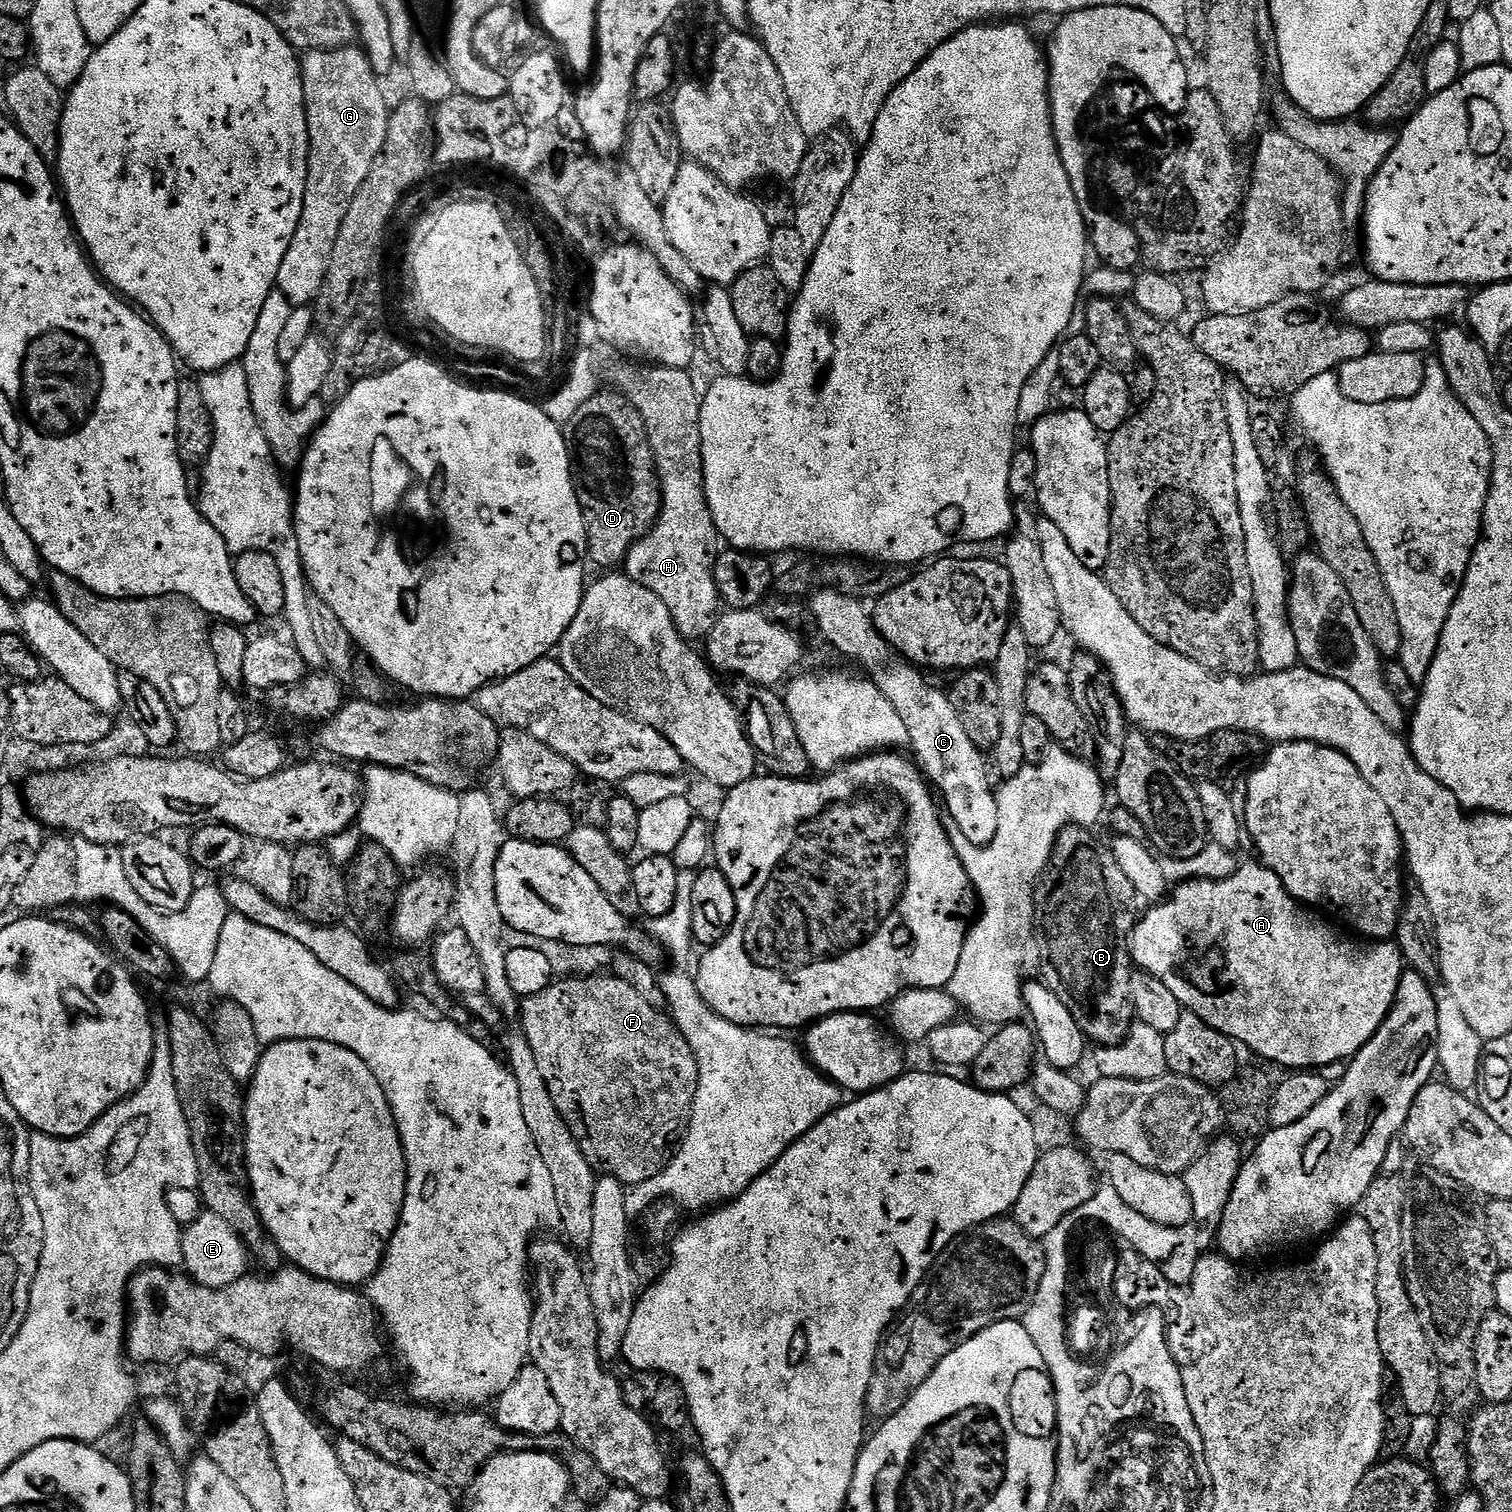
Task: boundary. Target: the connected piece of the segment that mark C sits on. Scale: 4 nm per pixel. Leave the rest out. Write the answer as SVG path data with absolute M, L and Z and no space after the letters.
M895 659L874 677L876 687L888 699L890 706L894 706L898 718L906 726L908 744L916 751L915 759L929 785L938 793L947 819L956 823L957 830L970 843L981 846L991 844L998 830L998 804L994 784L988 781L990 764L985 753L976 748L974 742L970 742L962 722L958 722L951 695L945 689L943 692L928 684L924 677L927 675L919 667L903 659Z

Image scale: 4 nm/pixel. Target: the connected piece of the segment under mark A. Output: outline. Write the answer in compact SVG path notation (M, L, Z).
M1263 862L1256 864L1241 863L1236 871L1230 876L1223 876L1220 880L1209 880L1207 878L1192 878L1187 882L1180 882L1180 885L1171 889L1170 895L1151 905L1148 913L1141 915L1137 919L1136 927L1133 928L1130 937L1130 951L1133 965L1141 972L1154 974L1174 998L1178 998L1181 1009L1193 1012L1202 1022L1214 1026L1222 1034L1226 1034L1237 1045L1249 1048L1252 1052L1258 1052L1264 1060L1274 1060L1281 1064L1284 1070L1319 1070L1328 1063L1339 1060L1351 1061L1356 1053L1374 1038L1374 1034L1382 1026L1382 1022L1387 1018L1388 1012L1392 1009L1392 1003L1398 990L1398 982L1402 974L1406 971L1403 956L1399 947L1392 942L1361 942L1351 935L1343 936L1335 923L1327 924L1324 920L1319 920L1305 905L1294 897L1289 896L1284 889L1284 883L1270 870Z

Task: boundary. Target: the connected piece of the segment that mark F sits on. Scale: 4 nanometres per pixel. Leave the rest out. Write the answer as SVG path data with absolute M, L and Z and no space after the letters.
M605 974L605 976L576 976L573 980L559 980L560 979L557 979L555 982L549 984L546 990L542 990L533 996L523 997L523 999L520 1000L520 1015L518 1017L518 1023L520 1023L519 1031L526 1038L526 1042L530 1044L530 1050L532 1050L534 1054L534 1062L538 1064L538 1071L542 1074L542 1078L546 1082L546 1090L550 1094L550 1098L554 1098L554 1106L558 1106L561 1118L567 1122L569 1130L572 1131L574 1138L578 1142L580 1153L586 1158L586 1162L590 1162L593 1172L600 1176L613 1176L614 1178L618 1178L621 1184L625 1186L646 1182L650 1178L654 1178L654 1174L658 1174L662 1171L665 1164L671 1160L674 1149L679 1145L683 1137L684 1129L688 1127L688 1120L692 1116L692 1107L694 1106L694 1094L698 1090L698 1062L694 1058L694 1054L690 1050L686 1038L676 1029L676 1023L672 1021L671 1015L669 1015L667 1011L653 1006L646 997L642 994L638 994L638 990L634 990L634 986L630 986L626 981L619 980L617 976L611 974Z

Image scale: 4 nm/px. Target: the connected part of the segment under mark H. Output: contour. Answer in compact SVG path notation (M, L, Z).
M638 364L620 368L616 372L615 387L632 405L637 417L648 431L648 441L652 447L652 458L656 462L656 479L660 482L660 507L658 519L630 551L623 557L622 568L634 582L646 586L666 604L674 626L685 640L697 642L705 639L716 624L720 610L720 599L713 578L713 566L720 553L720 535L713 522L708 499L704 494L704 468L701 466L700 434L700 392L687 369L662 367L660 365Z

